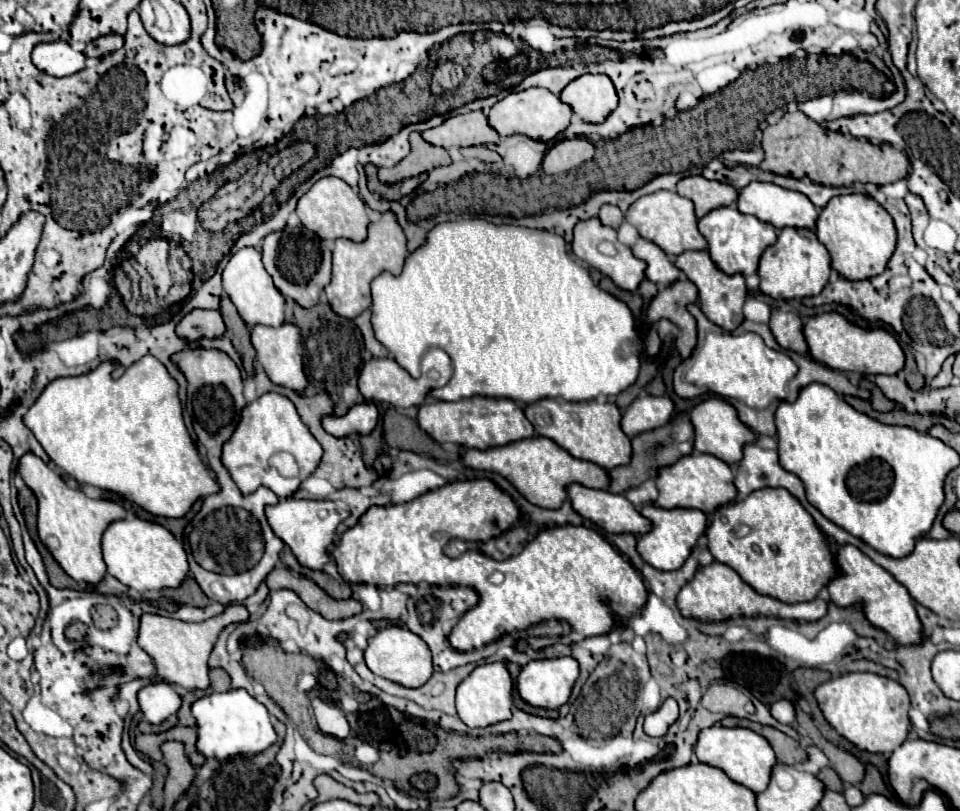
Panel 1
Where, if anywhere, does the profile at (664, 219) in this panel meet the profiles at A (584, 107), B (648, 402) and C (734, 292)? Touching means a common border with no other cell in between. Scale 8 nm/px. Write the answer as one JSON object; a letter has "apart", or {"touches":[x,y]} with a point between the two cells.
{"A":"apart","B":"apart","C":{"touches":[688,250]}}

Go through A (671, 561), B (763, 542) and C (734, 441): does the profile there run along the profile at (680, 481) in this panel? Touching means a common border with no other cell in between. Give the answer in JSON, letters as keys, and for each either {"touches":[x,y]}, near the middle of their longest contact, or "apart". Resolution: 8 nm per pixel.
{"A":{"touches":[682,507]},"B":{"touches":[722,506]},"C":{"touches":[714,456]}}

